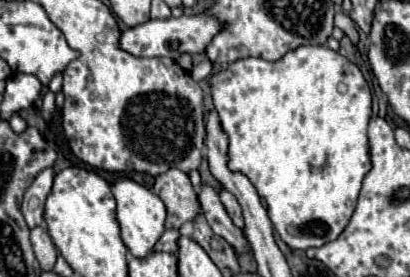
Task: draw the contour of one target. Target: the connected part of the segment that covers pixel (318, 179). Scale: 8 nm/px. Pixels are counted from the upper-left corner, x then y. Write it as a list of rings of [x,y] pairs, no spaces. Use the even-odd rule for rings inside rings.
[[[300,46],[298,50],[292,50],[290,54],[286,54],[278,62],[268,62],[264,58],[238,60],[238,62],[230,64],[226,70],[214,74],[210,82],[212,82],[214,108],[218,110],[220,120],[222,120],[222,128],[230,138],[230,150],[228,150],[230,162],[228,162],[228,166],[230,166],[230,170],[238,170],[250,178],[250,182],[258,190],[258,196],[264,198],[264,202],[266,202],[268,216],[270,216],[272,226],[276,228],[278,236],[294,250],[308,250],[312,246],[324,246],[324,244],[336,240],[342,234],[342,230],[348,226],[348,222],[354,214],[354,208],[356,208],[356,200],[358,200],[362,182],[372,168],[370,144],[368,144],[368,134],[366,134],[370,112],[372,112],[372,96],[370,96],[370,88],[360,72],[360,68],[356,64],[352,64],[350,60],[346,60],[342,54],[330,50],[328,46]]]

